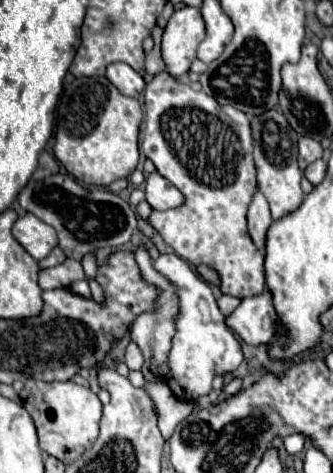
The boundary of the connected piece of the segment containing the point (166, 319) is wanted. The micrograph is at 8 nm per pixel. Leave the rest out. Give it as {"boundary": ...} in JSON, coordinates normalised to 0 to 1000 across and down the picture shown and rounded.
{"boundary":[[[420,518],[408,526],[408,556],[426,573],[426,586],[444,594],[444,598],[462,598],[474,611],[486,611],[486,624],[474,626],[474,649],[462,655],[462,662],[438,662],[438,666],[420,666],[402,683],[396,683],[396,696],[390,696],[390,721],[402,721],[426,751],[432,751],[432,772],[423,780],[432,801],[438,805],[480,805],[498,797],[505,789],[505,746],[517,738],[517,712],[529,708],[529,670],[541,662],[541,632],[535,632],[535,615],[529,607],[480,577],[456,564],[456,543],[450,543],[450,531]]]}

